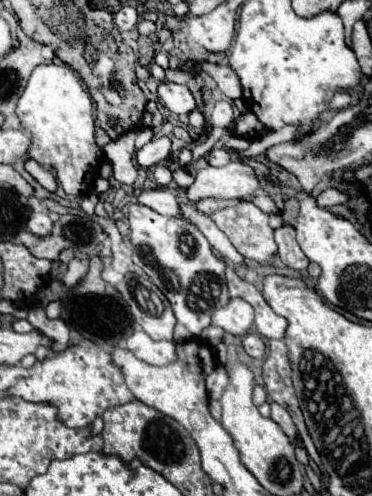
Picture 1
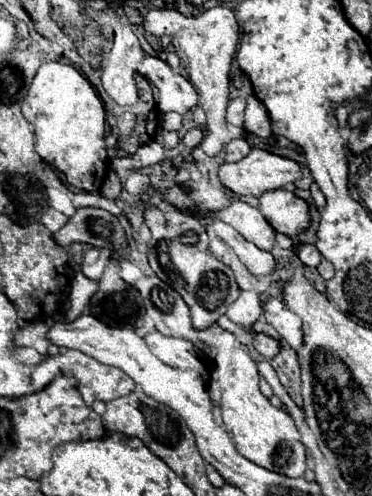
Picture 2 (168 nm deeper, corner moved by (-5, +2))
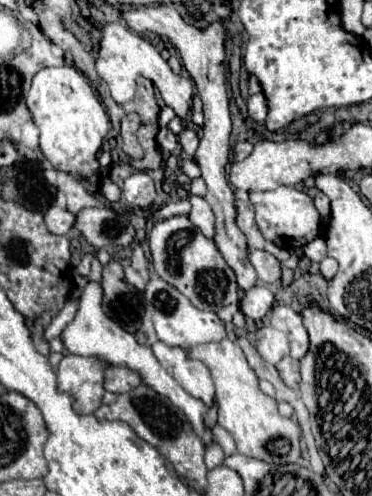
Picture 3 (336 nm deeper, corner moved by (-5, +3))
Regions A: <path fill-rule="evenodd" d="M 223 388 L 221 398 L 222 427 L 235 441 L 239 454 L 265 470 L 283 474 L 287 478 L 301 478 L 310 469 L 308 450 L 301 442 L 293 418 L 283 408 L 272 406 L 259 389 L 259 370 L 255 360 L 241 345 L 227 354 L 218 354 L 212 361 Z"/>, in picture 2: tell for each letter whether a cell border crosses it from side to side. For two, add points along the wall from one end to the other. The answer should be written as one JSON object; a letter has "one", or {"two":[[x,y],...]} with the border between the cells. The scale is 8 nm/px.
{"A":"one"}

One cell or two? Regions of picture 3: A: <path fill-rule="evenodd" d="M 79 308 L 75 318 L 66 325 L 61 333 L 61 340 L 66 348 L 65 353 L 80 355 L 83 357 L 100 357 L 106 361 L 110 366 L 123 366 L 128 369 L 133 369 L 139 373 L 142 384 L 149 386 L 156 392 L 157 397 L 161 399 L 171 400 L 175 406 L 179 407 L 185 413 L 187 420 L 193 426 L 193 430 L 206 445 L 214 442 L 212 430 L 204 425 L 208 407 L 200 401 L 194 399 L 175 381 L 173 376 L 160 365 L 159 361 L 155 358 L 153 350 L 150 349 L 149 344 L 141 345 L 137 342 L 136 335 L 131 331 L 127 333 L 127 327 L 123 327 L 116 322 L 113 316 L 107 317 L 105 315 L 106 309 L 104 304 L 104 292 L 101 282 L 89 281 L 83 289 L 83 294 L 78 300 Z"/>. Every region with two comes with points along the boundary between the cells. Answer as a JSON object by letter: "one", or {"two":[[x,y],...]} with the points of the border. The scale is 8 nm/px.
{"A":"one"}

